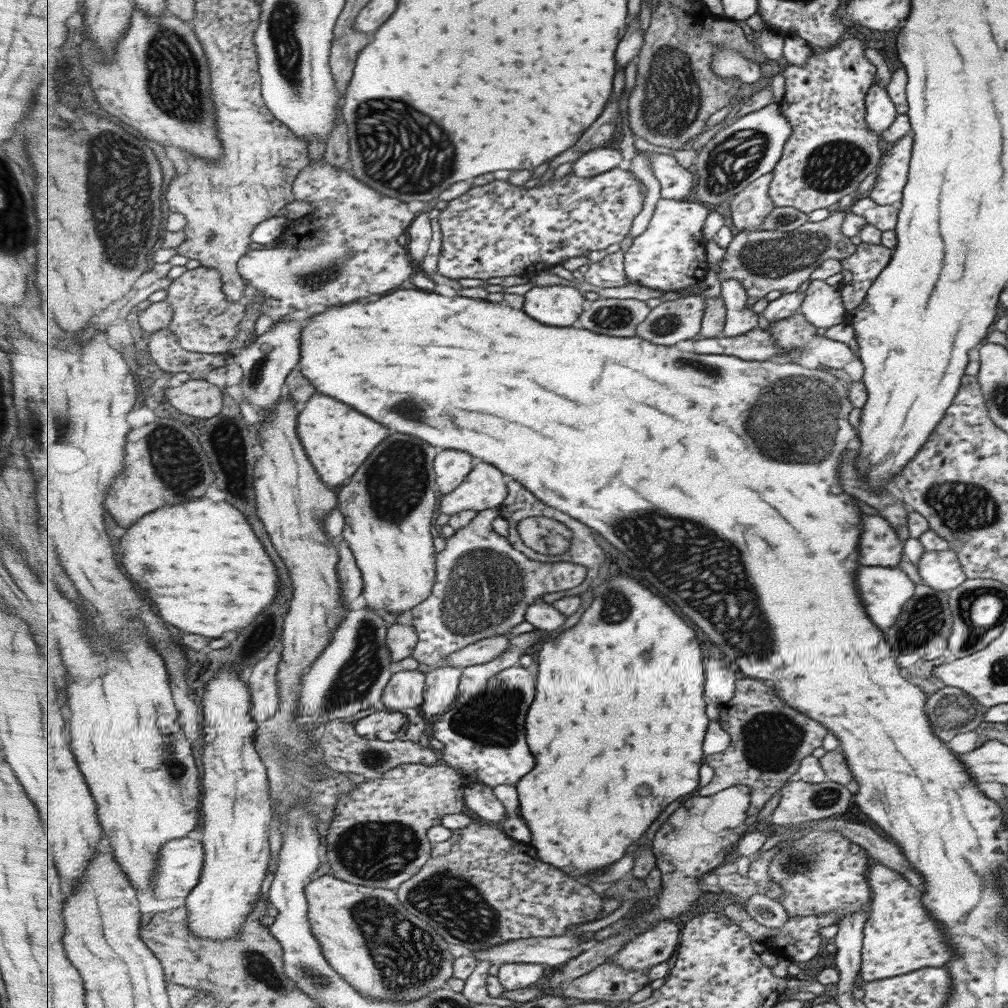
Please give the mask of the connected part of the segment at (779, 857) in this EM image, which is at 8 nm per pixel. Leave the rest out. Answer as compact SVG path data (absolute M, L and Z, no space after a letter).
M807 830L804 837L800 839L788 839L784 837L777 843L780 846L780 852L773 857L772 864L770 864L770 875L771 880L781 886L785 890L784 896L779 901L783 903L783 906L787 909L790 916L809 916L816 915L819 913L832 913L835 911L838 914L838 922L842 916L855 912L856 910L862 909L867 901L870 901L870 891L868 884L867 868L871 859L868 858L867 850L864 847L859 846L856 843L851 842L848 838L845 838L843 834L839 834L834 830Z

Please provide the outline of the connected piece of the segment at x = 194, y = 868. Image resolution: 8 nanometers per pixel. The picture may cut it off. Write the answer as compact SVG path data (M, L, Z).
M185 837L165 843L160 850L156 877L153 877L155 896L161 900L169 898L187 898L193 888L199 885L199 878L204 872L205 848L199 840Z

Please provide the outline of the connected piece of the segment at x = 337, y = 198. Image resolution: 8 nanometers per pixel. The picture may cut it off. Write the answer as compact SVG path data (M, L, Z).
M324 156L301 170L294 182L294 193L296 200L314 206L312 213L301 220L291 221L284 234L266 245L266 248L249 250L240 258L239 272L247 283L245 302L253 302L257 292L263 293L265 300L260 306L262 314L278 321L295 310L326 309L358 302L371 294L391 292L415 275L412 254L399 244L399 236L405 234L419 214L411 212L407 202L381 194L381 191L357 178L352 168L338 169L327 162Z

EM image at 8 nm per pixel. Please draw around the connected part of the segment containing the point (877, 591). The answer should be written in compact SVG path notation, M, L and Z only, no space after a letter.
M861 566L861 570L855 574L855 582L869 620L881 630L895 622L901 606L913 594L914 589L914 584L897 566Z

